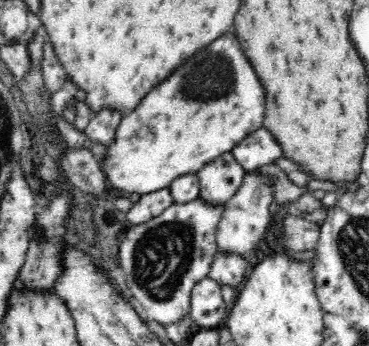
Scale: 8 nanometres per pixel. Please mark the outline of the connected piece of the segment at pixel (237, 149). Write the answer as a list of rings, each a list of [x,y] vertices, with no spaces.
[[[265,127],[253,131],[233,147],[231,153],[246,172],[253,172],[263,165],[271,165],[283,157],[283,150]]]

